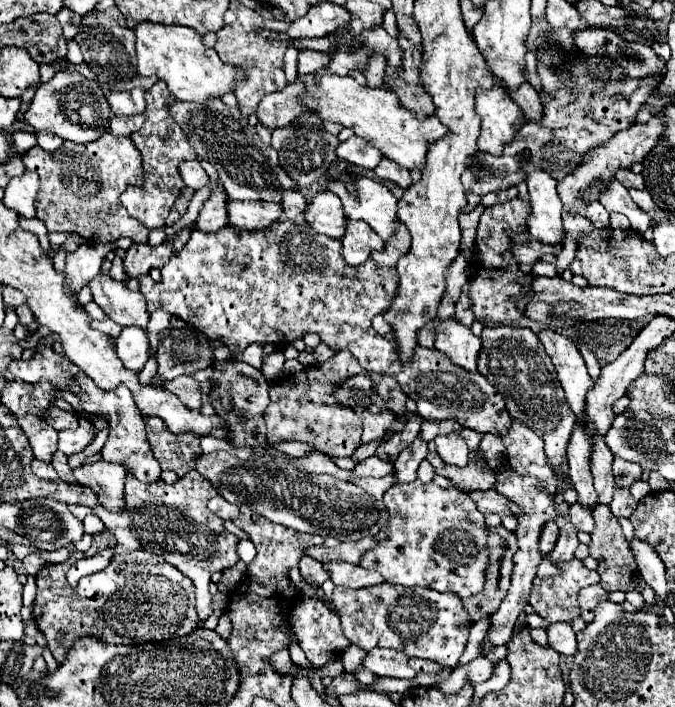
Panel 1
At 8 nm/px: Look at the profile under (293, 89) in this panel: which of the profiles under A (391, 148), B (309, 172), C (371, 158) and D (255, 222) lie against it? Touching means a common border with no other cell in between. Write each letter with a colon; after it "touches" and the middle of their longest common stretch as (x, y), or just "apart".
A: touches (300, 96)
B: touches (290, 122)
C: apart
D: apart

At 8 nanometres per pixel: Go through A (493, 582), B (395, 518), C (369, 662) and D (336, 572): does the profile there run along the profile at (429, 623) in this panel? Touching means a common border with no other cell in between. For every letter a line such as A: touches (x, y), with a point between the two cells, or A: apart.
A: touches (467, 613)
B: touches (426, 587)
C: touches (390, 648)
D: touches (361, 587)

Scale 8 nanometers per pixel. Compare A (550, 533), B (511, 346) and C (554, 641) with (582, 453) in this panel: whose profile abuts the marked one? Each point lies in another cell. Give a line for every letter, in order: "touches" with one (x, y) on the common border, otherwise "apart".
A: apart
B: touches (568, 442)
C: apart

